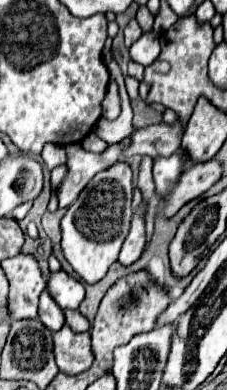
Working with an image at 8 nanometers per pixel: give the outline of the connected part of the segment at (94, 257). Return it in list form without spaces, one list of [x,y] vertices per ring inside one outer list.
[[[115,163],[111,169],[105,169],[93,177],[93,181],[81,191],[75,203],[67,209],[61,221],[61,249],[73,271],[85,283],[97,283],[105,277],[107,269],[117,261],[119,249],[129,233],[133,209],[133,185],[131,185],[131,167],[127,163]]]

